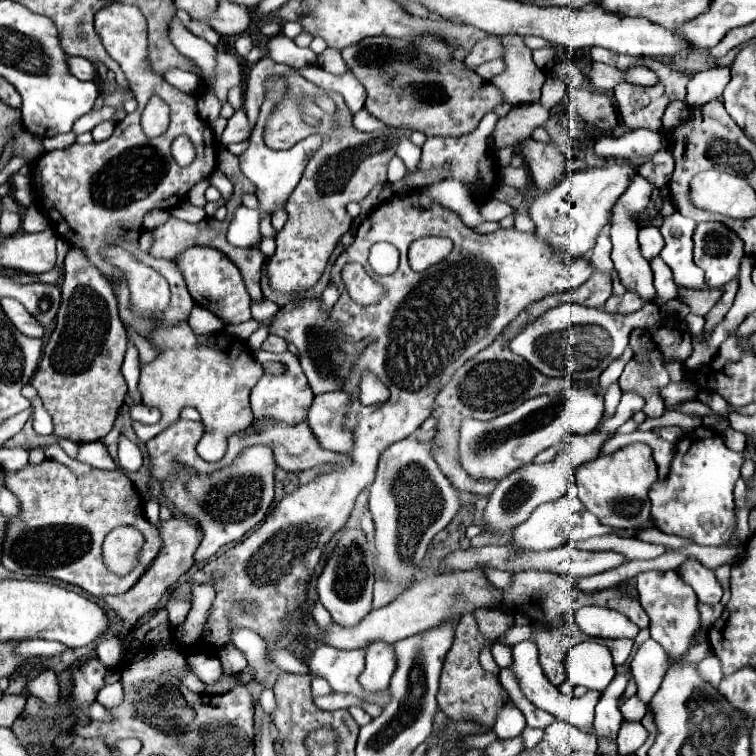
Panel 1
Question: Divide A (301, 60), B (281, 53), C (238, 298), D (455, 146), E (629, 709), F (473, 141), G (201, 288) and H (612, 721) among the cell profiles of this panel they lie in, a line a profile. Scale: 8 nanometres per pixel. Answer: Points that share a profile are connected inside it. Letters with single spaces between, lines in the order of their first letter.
A B
C G
D F
E
H

